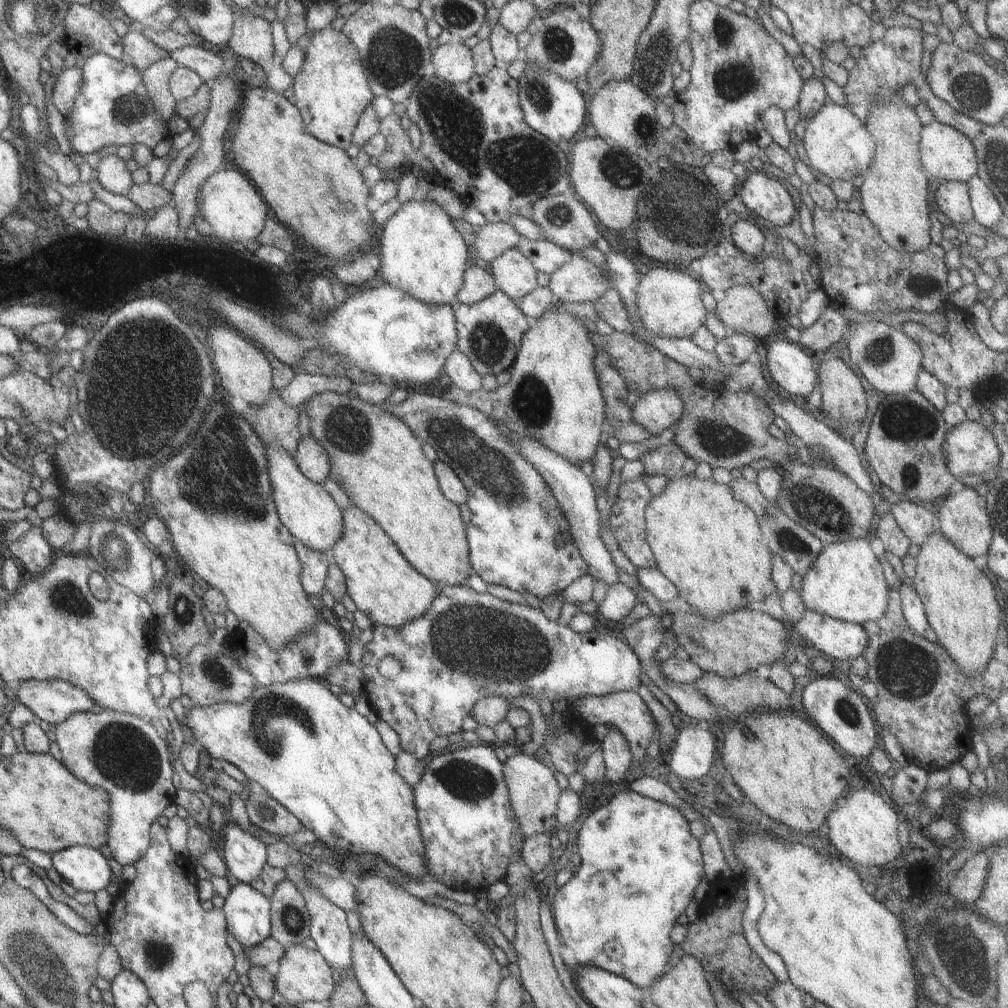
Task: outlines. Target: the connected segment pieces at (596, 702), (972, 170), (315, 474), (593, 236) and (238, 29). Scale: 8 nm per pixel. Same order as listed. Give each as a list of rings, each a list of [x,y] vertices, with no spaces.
[[[618,691],[598,696],[582,696],[582,698],[574,699],[567,704],[572,704],[578,710],[581,718],[592,726],[600,724],[618,726],[622,730],[622,736],[626,738],[626,742],[630,746],[633,760],[641,762],[646,758],[644,756],[647,754],[646,748],[648,748],[654,739],[655,732],[658,730],[658,723],[656,722],[656,718],[651,716],[646,702],[644,702],[638,692]]]
[[[935,119],[922,127],[918,150],[922,168],[933,178],[940,181],[964,181],[967,182],[978,172],[978,159],[974,154],[972,142],[958,132],[953,126],[942,124]]]
[[[311,433],[301,436],[298,448],[294,452],[294,460],[298,470],[316,484],[323,484],[331,473],[330,457]]]
[[[572,187],[560,194],[534,202],[532,208],[530,208],[529,219],[540,228],[540,239],[542,241],[552,242],[558,248],[562,248],[564,252],[570,252],[575,256],[580,250],[590,248],[601,235],[596,228],[596,220],[592,217],[592,213],[584,203],[576,198]]]
[[[234,12],[234,28],[228,46],[235,54],[248,58],[268,72],[274,60],[270,21],[246,12]]]

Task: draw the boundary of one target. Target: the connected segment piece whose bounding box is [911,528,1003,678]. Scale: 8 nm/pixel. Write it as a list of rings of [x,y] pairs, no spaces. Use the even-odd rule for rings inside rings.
[[[940,528],[920,545],[916,562],[914,584],[911,586],[916,588],[922,600],[928,626],[936,634],[936,643],[949,652],[962,674],[972,678],[986,668],[998,642],[1003,609],[996,600],[994,586],[972,558],[964,556],[940,534]]]

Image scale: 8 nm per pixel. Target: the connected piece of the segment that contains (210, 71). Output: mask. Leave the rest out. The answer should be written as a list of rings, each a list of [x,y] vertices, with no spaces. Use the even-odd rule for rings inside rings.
[[[187,45],[170,52],[169,55],[179,67],[194,70],[204,82],[218,78],[228,65],[220,54],[205,50],[200,46]]]

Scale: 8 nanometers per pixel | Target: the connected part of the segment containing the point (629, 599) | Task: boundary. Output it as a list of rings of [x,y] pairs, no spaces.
[[[621,582],[614,583],[607,589],[606,596],[600,604],[600,612],[606,620],[621,621],[636,606],[636,596],[632,590]]]

